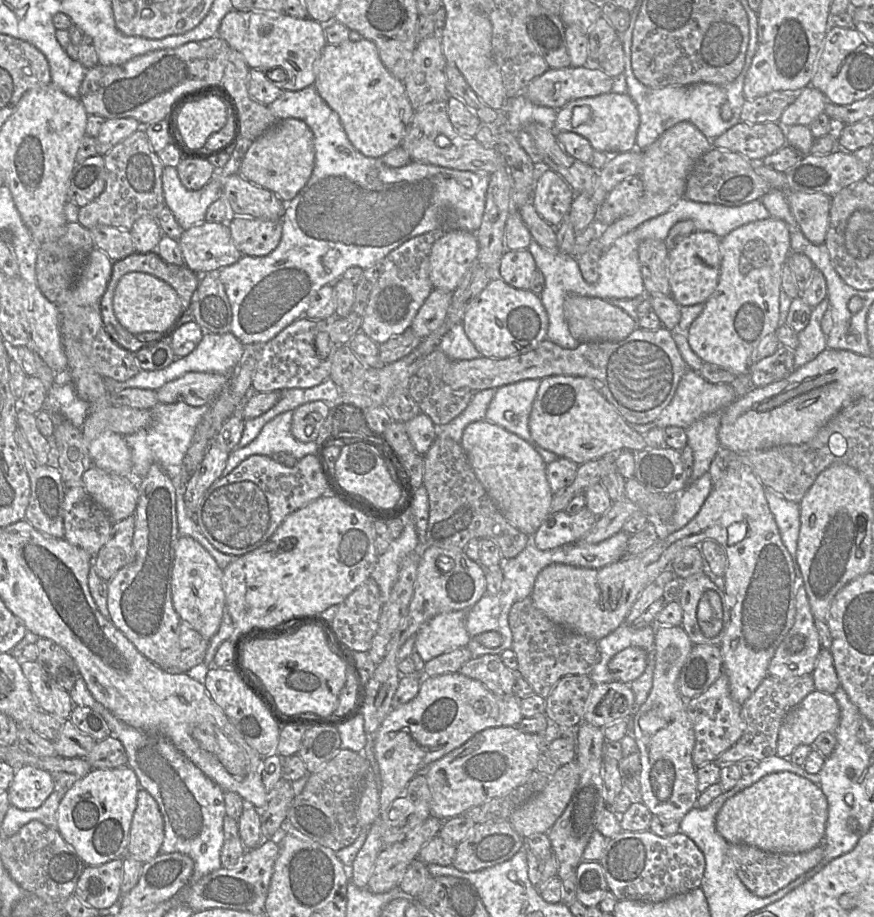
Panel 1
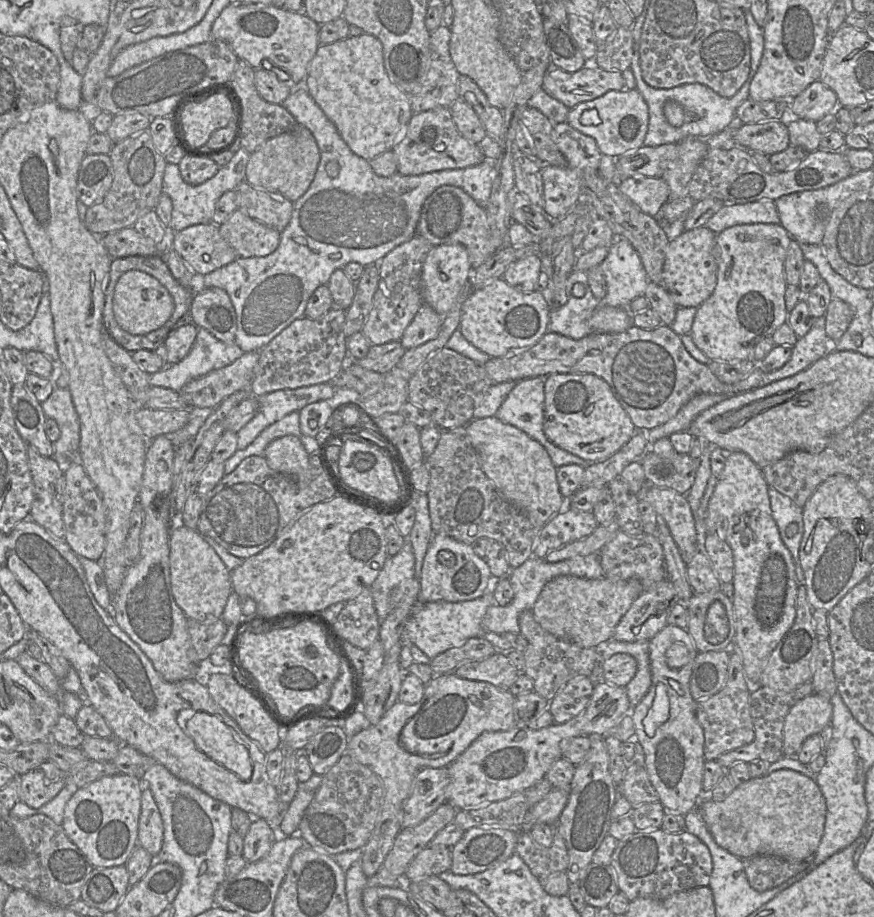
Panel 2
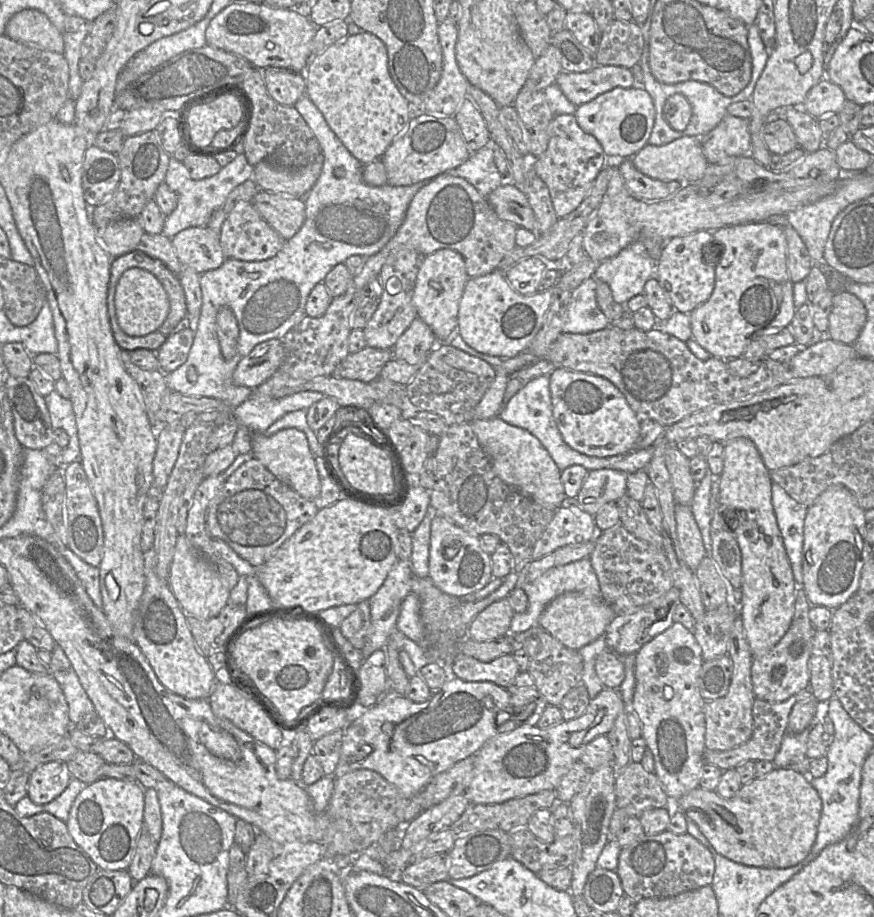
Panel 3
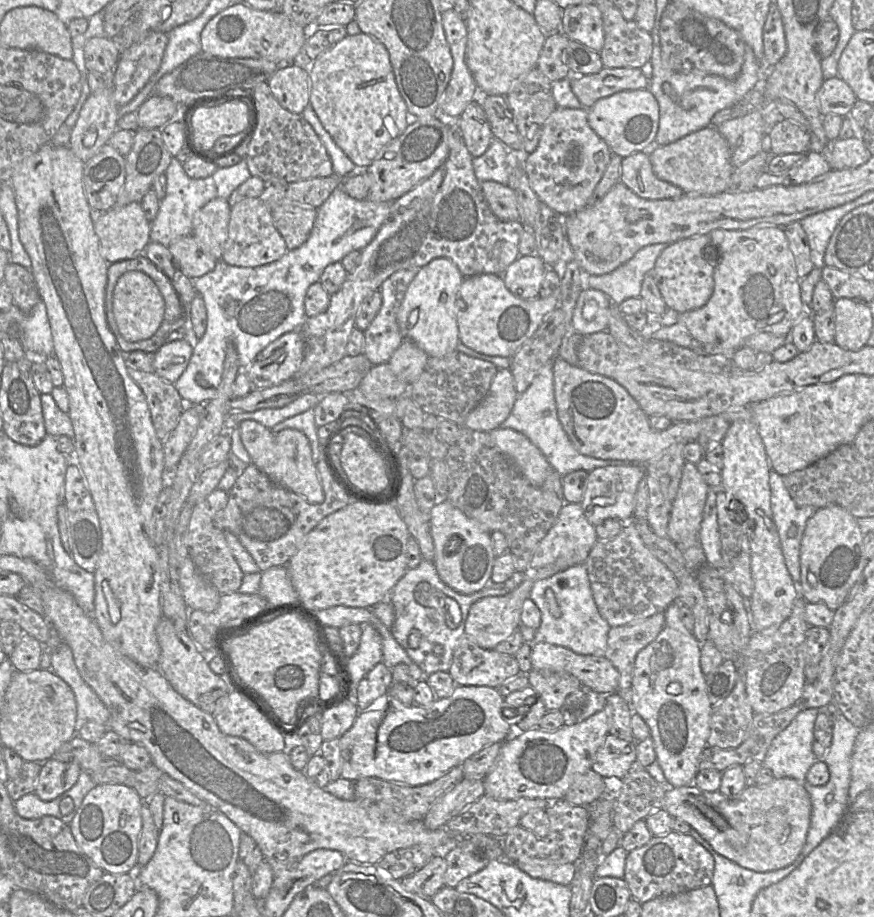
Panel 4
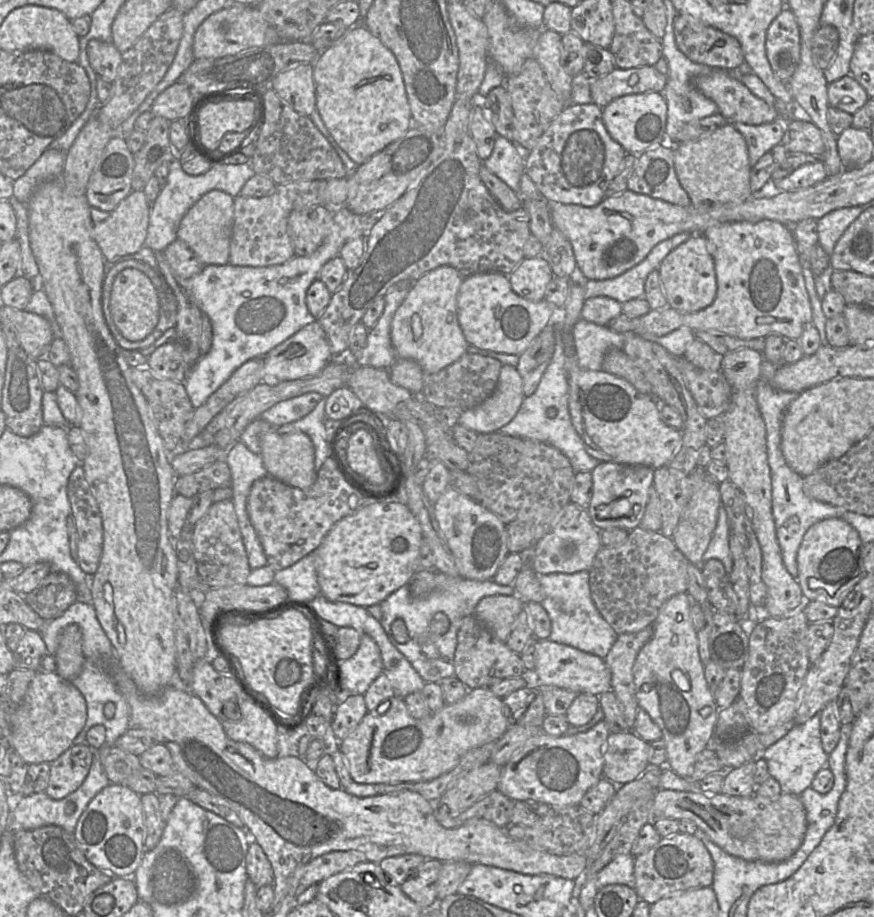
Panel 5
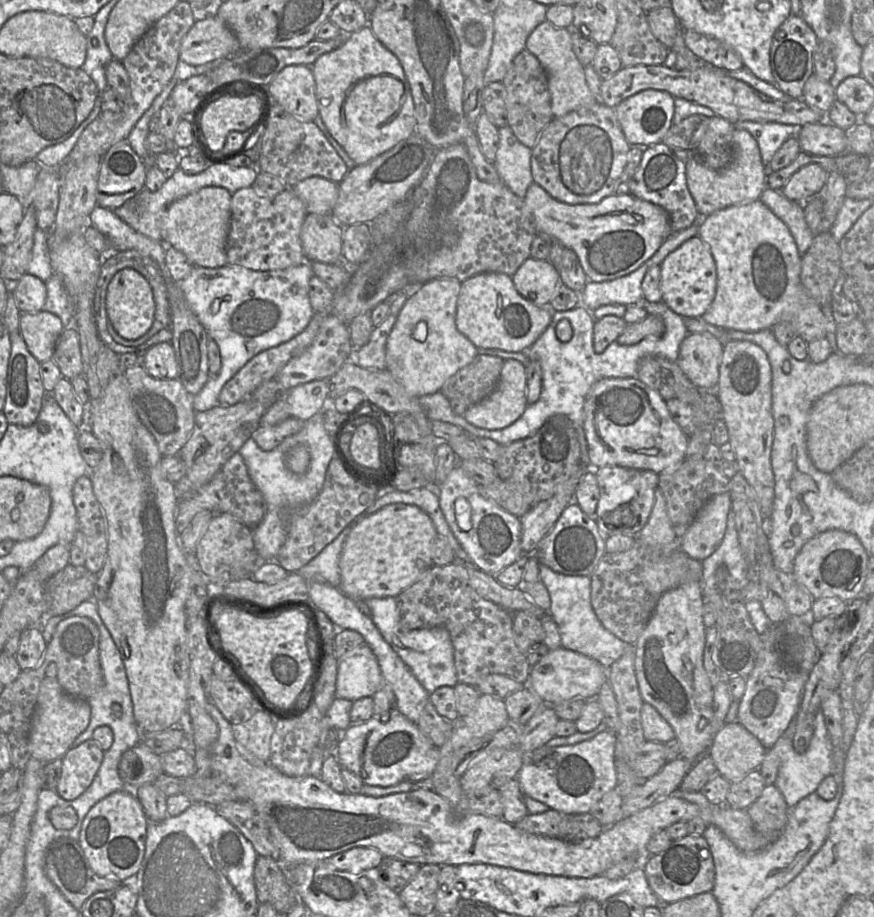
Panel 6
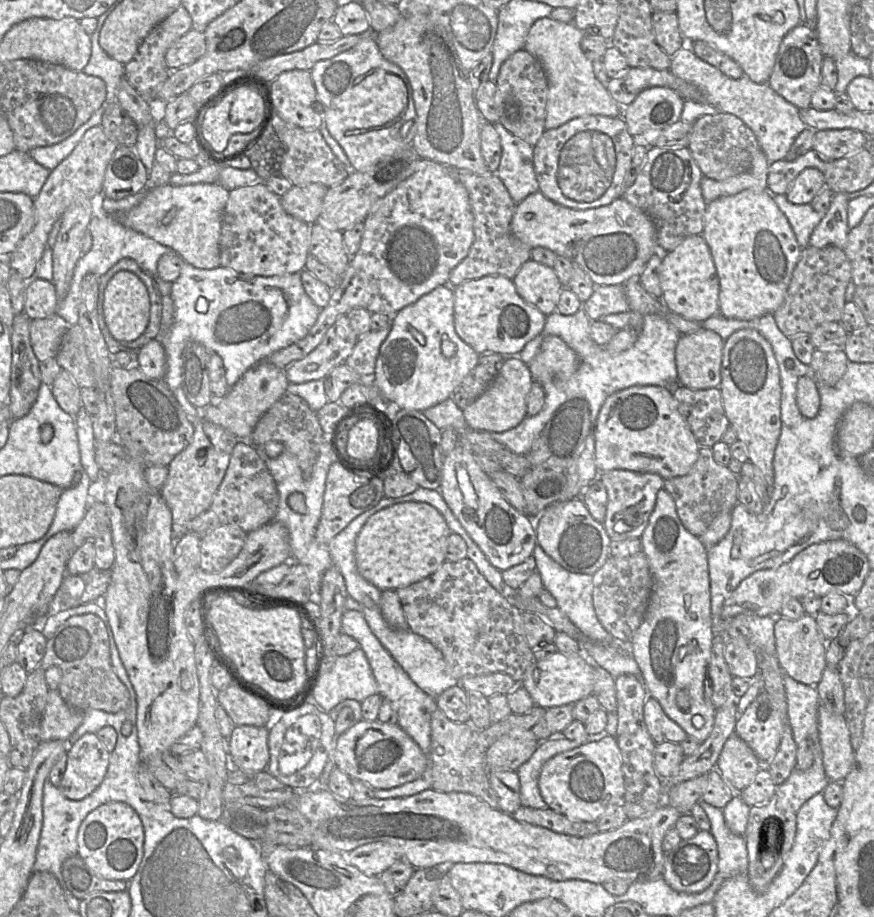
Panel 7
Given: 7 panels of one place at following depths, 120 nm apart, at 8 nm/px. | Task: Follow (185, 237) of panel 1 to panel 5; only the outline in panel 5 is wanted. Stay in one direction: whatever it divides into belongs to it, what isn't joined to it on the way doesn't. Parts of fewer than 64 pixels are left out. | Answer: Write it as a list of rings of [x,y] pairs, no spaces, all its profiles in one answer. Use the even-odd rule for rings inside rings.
[[[175,240],[163,252],[173,271],[183,279],[191,279],[199,274],[204,264],[182,240]]]

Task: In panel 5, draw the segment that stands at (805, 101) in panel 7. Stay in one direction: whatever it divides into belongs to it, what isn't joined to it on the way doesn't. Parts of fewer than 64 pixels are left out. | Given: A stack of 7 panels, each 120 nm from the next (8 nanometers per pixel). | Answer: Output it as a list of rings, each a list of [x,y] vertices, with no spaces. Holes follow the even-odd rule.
[[[783,9],[770,24],[766,54],[776,77],[783,83],[793,76],[800,63],[800,29],[791,9]]]

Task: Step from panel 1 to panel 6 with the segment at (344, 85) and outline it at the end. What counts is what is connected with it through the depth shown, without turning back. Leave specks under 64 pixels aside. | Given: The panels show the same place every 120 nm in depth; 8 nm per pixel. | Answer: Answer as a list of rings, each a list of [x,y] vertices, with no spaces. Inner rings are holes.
[[[364,26],[356,32],[346,35],[343,44],[338,48],[321,55],[311,65],[311,70],[315,80],[315,94],[318,102],[319,115],[322,118],[330,135],[345,150],[347,155],[352,161],[355,162],[357,166],[367,164],[374,158],[392,149],[398,143],[416,133],[415,106],[409,83],[404,74],[404,70],[398,58],[380,43],[370,27]]]

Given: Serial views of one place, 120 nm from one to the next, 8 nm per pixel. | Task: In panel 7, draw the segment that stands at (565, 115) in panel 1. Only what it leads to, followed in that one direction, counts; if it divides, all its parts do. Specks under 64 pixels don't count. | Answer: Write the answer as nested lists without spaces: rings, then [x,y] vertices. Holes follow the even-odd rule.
[[[655,86],[642,90],[627,106],[621,117],[635,141],[649,131],[661,131],[680,120],[684,99],[675,90]]]

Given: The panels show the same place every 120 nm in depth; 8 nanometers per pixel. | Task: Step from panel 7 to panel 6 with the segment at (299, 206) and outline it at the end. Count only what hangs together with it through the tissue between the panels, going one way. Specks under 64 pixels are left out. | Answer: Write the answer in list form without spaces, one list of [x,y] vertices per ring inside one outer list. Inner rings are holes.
[[[312,176],[312,177],[306,178],[300,181],[299,183],[297,183],[295,186],[286,187],[286,188],[292,188],[293,192],[304,202],[307,213],[318,214],[318,215],[330,214],[333,210],[333,207],[339,195],[338,183],[335,183],[333,181],[330,181],[328,179],[325,179],[319,176]]]

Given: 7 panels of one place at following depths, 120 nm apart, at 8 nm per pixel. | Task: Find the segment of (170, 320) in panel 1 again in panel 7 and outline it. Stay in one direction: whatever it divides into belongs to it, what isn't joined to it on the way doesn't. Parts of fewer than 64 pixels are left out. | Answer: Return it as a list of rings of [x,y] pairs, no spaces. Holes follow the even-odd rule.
[[[122,270],[109,281],[103,301],[105,324],[116,341],[131,342],[139,338],[147,328],[150,315],[148,290],[141,279],[133,272]]]

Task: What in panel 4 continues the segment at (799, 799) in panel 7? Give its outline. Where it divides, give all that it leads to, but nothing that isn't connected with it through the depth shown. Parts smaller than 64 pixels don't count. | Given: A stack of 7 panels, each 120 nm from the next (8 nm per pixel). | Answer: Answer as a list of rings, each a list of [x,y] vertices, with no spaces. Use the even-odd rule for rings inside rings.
[[[803,708],[773,739],[763,766],[773,772],[774,779],[789,777],[806,782],[809,769],[817,761],[812,744],[818,714],[817,708]]]

